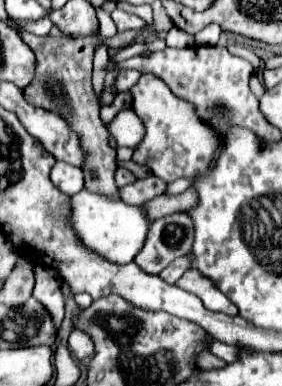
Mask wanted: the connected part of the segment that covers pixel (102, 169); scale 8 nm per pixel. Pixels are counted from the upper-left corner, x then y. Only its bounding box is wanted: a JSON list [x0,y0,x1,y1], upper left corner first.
[18,29,140,197]

